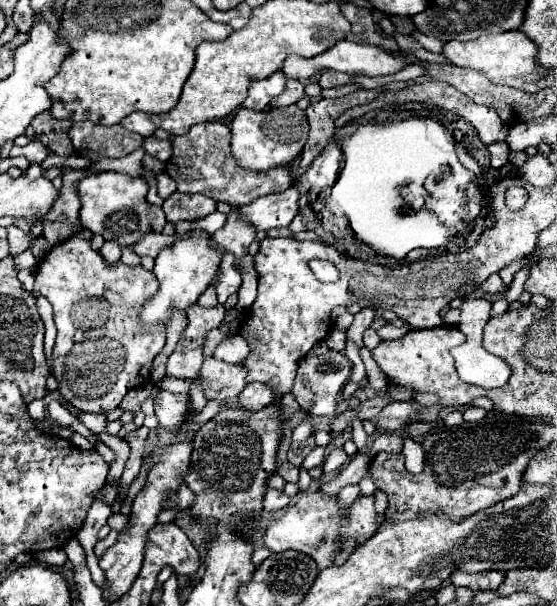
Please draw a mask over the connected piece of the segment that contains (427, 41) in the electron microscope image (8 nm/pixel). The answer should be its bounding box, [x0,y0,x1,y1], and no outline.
[412,31,445,53]

